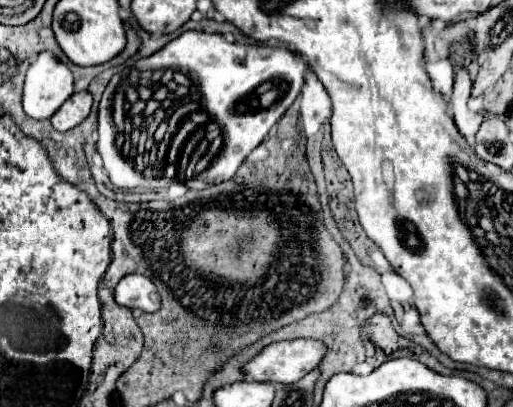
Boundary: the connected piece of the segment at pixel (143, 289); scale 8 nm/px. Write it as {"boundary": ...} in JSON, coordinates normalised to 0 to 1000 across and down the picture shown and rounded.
{"boundary":[[[255,671],[244,676],[228,705],[224,705],[224,740],[240,754],[251,759],[275,759],[283,769],[298,769],[314,754],[314,735],[306,720],[306,705],[298,700],[294,686],[271,676],[271,671]]]}

